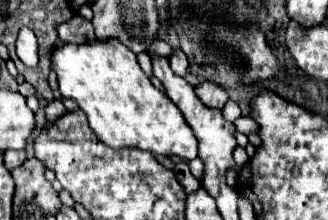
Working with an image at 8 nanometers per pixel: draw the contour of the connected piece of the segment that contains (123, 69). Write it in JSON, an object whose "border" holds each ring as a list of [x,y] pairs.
{"border":[[[95,39],[85,45],[75,45],[75,43],[55,45],[51,49],[51,67],[57,73],[61,95],[73,99],[79,105],[79,109],[87,115],[95,135],[109,147],[115,149],[139,147],[155,155],[171,153],[171,155],[185,157],[189,161],[197,157],[197,139],[193,131],[189,131],[189,125],[185,123],[179,107],[173,105],[173,101],[163,91],[153,87],[145,71],[139,67],[135,53],[129,47],[121,45],[119,39],[105,39],[105,41]]]}

